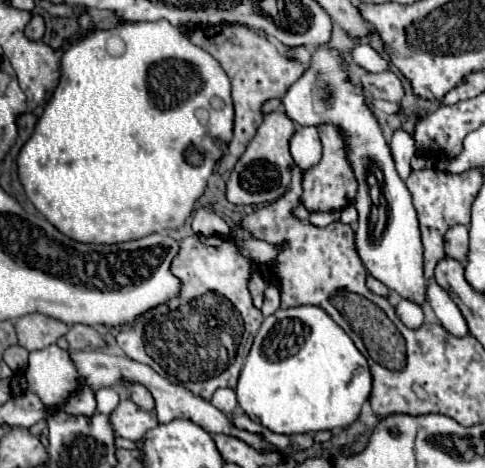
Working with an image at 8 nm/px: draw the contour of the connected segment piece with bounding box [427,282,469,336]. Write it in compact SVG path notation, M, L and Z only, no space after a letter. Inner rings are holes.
M435 282L429 284L427 288L427 300L435 312L435 316L439 318L441 326L451 332L453 336L465 336L469 332L463 314L459 312L457 304L447 296L447 292L443 292L443 288L439 288Z

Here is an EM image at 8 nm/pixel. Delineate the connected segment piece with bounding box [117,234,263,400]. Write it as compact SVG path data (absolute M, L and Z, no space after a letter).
M199 234L181 240L181 252L171 264L171 272L183 282L181 296L145 312L117 336L117 344L131 360L151 366L205 400L211 400L217 388L235 388L247 356L245 342L263 320L249 292L249 280L257 268L239 252L239 242L233 236Z

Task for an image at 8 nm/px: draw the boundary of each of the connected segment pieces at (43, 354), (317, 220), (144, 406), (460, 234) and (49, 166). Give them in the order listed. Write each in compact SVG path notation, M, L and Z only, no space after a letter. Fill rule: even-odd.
M51 344L29 354L29 364L19 376L19 386L33 390L43 404L53 410L79 388L79 378L79 370L75 368L69 352L61 350L57 344Z
M313 212L307 222L309 222L309 224L315 224L317 228L325 228L327 224L339 220L339 214L341 214L341 212Z
M125 382L125 388L131 396L131 400L141 408L141 410L153 410L155 402L153 396L147 388L143 388L143 384L135 384L135 382Z
M453 226L445 234L445 254L449 258L467 264L467 248L469 248L469 228L467 226Z
M167 20L159 22L137 22L137 24L119 24L109 30L95 30L91 32L85 40L73 44L69 50L63 54L63 70L57 88L47 100L47 108L43 110L41 118L35 124L33 134L21 148L17 156L17 174L23 184L23 190L27 198L33 202L33 206L51 222L59 232L65 236L71 236L75 242L83 244L121 244L121 242L131 242L145 238L153 232L161 230L175 230L181 228L183 222L189 218L193 212L193 204L197 198L203 194L207 186L207 178L213 172L213 150L215 150L215 164L223 156L223 148L231 140L231 130L233 130L233 102L231 102L231 84L229 78L223 74L219 62L189 42L189 38L183 34L181 28L171 26ZM111 36L119 36L125 42L125 52L119 56L111 56L105 50L105 42Z

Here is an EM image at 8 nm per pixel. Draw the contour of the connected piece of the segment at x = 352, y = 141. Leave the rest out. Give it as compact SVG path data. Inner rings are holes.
M325 46L317 48L311 66L283 96L285 114L299 126L319 126L331 122L339 126L347 138L347 156L359 182L355 208L359 212L355 228L355 248L367 272L381 280L389 290L407 300L421 304L425 300L423 278L423 248L419 236L417 214L411 204L411 194L399 178L389 146L375 116L363 104L361 88L349 82L349 72L341 66L341 56Z

